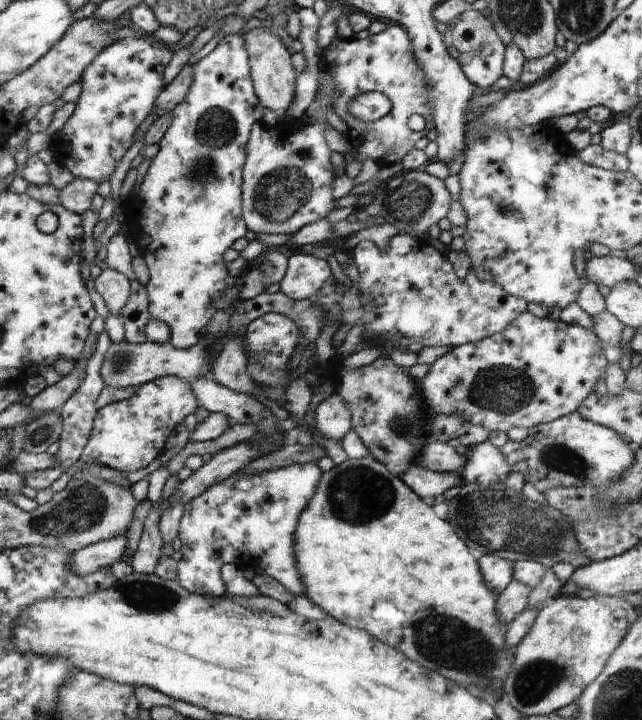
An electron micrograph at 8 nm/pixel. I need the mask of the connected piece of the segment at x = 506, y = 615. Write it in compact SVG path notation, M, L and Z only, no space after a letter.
M512 579L512 582L497 596L497 615L508 626L528 606L528 596L533 588Z

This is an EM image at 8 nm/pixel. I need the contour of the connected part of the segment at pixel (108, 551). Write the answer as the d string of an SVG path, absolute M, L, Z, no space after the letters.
M122 534L118 538L103 540L71 552L72 558L68 564L70 572L78 576L88 576L98 572L100 568L110 567L116 560L125 557L126 544L128 544L128 537Z

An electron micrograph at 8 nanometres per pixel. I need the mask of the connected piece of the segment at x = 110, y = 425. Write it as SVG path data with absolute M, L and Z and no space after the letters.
M168 376L148 382L130 398L110 403L96 412L93 429L80 461L104 465L120 472L136 472L156 460L172 430L198 408L190 381Z

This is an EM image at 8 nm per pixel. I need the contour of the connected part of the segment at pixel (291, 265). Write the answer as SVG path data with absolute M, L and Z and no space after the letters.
M298 252L288 259L284 278L279 282L280 292L294 300L312 299L333 276L324 259Z

